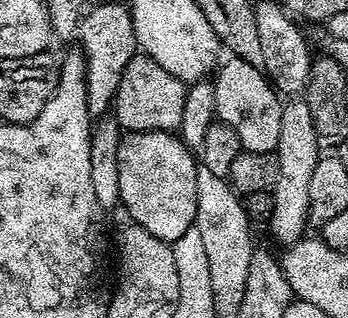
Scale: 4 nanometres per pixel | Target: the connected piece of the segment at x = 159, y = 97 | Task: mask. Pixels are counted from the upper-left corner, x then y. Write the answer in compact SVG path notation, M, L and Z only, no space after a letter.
M136 53L125 65L125 73L121 73L121 85L117 85L115 102L113 104L113 118L119 122L120 128L124 132L132 131L170 131L178 132L181 125L181 113L185 109L185 97L187 87L173 73L168 73L166 69L161 69L157 61L153 61L150 55Z

